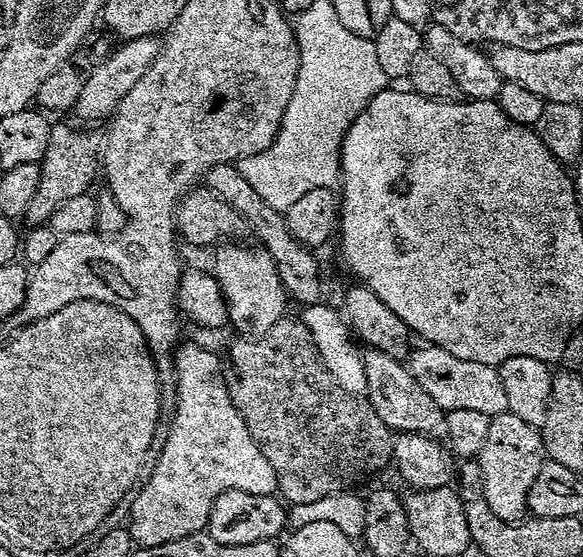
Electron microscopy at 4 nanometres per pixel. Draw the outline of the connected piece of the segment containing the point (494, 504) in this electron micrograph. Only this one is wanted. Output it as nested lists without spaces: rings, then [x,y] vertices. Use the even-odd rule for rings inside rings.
[[[499,413],[491,418],[489,432],[477,460],[483,480],[481,496],[489,503],[489,511],[493,511],[497,519],[524,520],[529,487],[533,487],[537,471],[541,471],[544,461],[548,460],[540,430],[525,423],[525,419],[520,419],[518,415]]]

